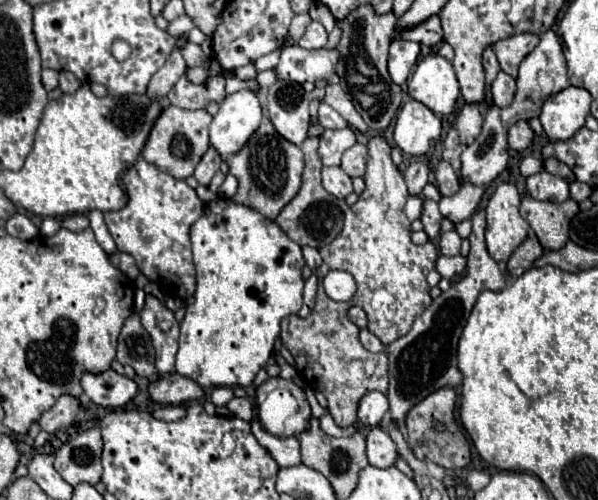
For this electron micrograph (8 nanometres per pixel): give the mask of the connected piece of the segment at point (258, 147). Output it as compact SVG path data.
M264 112L260 128L252 134L248 144L238 154L234 154L234 158L230 158L228 166L230 166L230 174L234 174L238 180L238 192L230 198L230 202L248 206L248 208L260 212L268 220L276 220L276 216L282 212L282 208L300 190L304 154L296 144L288 142L274 130L270 118Z

